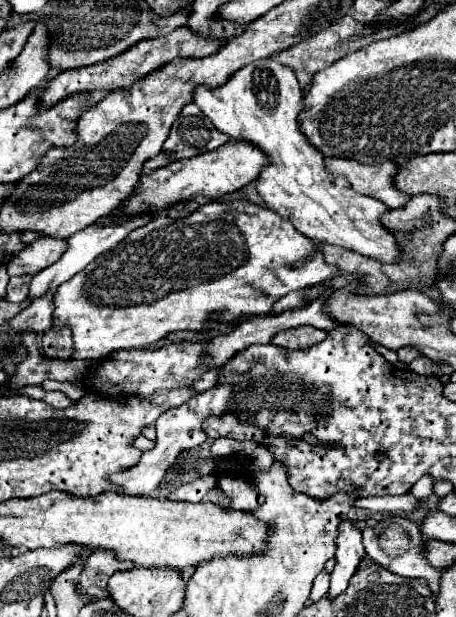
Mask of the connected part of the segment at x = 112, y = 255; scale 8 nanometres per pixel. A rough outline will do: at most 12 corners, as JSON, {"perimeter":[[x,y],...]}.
{"perimeter":[[276,212],[154,216],[54,292],[76,360],[268,314],[336,266]]}

